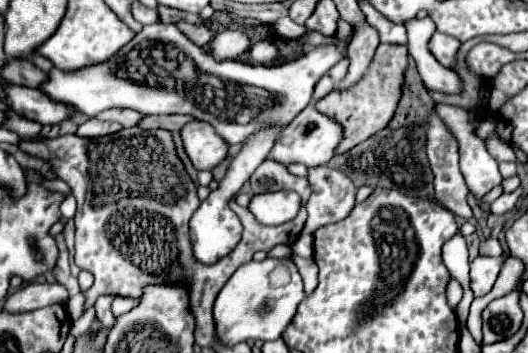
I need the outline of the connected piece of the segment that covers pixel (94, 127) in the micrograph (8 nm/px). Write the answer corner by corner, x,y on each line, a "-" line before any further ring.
89,119
85,121
79,129
77,129
77,135
79,137
103,137
103,135
111,135
111,133
117,133
121,129
119,123
101,123
97,119

